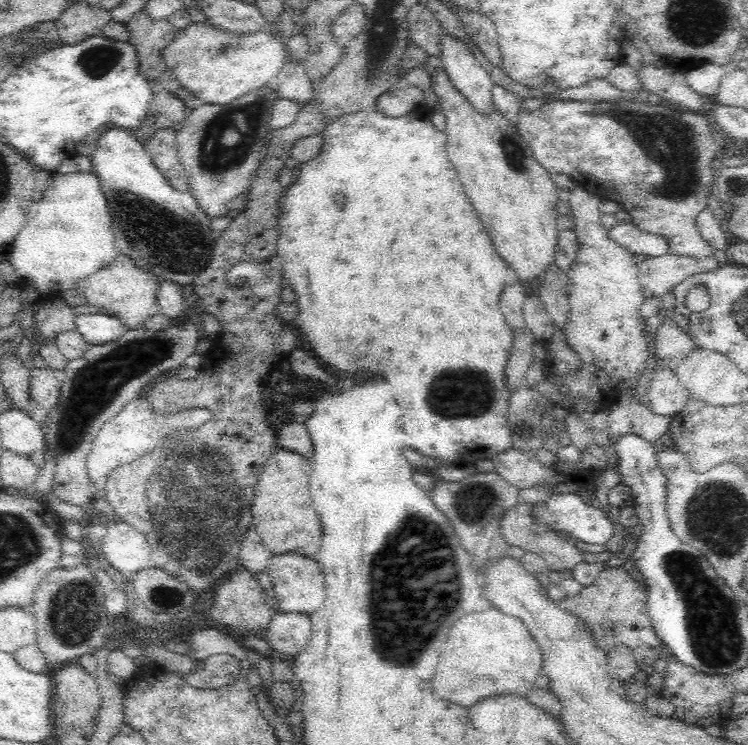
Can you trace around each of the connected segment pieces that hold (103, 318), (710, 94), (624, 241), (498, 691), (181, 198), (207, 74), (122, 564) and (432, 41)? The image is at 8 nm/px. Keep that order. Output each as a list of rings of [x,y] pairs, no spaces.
[[[102,313],[79,314],[75,326],[90,346],[118,340],[127,331],[120,319]]]
[[[703,63],[699,67],[690,68],[684,73],[688,86],[696,94],[712,100],[730,67],[731,65]]]
[[[620,222],[612,225],[608,228],[608,237],[634,256],[654,257],[670,254],[664,237],[652,234],[651,231],[640,230],[640,227],[632,222]]]
[[[490,608],[462,616],[452,626],[432,680],[432,692],[454,704],[470,707],[498,695],[526,697],[536,677],[541,675],[542,665],[542,651],[526,625],[515,616]]]
[[[110,127],[104,131],[98,141],[94,152],[91,154],[92,172],[99,178],[100,186],[103,187],[104,196],[107,198],[109,211],[111,214],[112,228],[115,236],[116,247],[120,253],[132,258],[136,265],[150,273],[154,273],[161,281],[172,281],[178,285],[188,284],[194,280],[202,270],[206,268],[212,254],[212,238],[210,238],[210,219],[200,209],[196,199],[188,191],[180,191],[172,188],[164,175],[156,168],[150,153],[146,150],[145,143],[141,143],[130,130],[118,127]]]
[[[207,22],[192,23],[187,28],[180,30],[174,41],[166,47],[161,57],[167,70],[188,91],[195,94],[197,103],[203,105],[228,105],[236,101],[236,96],[242,96],[252,89],[259,89],[276,76],[286,58],[286,45],[283,38],[278,39],[268,29],[257,31],[248,35],[232,35],[212,27]]]
[[[126,522],[107,525],[100,549],[119,576],[131,577],[135,572],[152,567],[151,546],[147,538]]]
[[[419,3],[412,6],[405,19],[410,42],[426,54],[440,58],[442,38],[446,32],[432,12]]]

